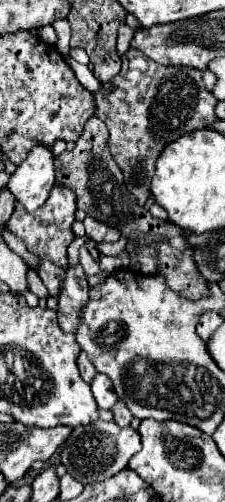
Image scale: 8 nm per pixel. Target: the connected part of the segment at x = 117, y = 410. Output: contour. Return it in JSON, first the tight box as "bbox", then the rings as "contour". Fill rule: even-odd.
{"bbox":[111,400,133,428],"contour":[[[119,400],[113,408],[111,408],[111,412],[115,414],[115,422],[121,426],[121,428],[125,428],[125,426],[129,426],[131,424],[131,420],[133,420],[133,416],[131,416],[131,410]]]}

